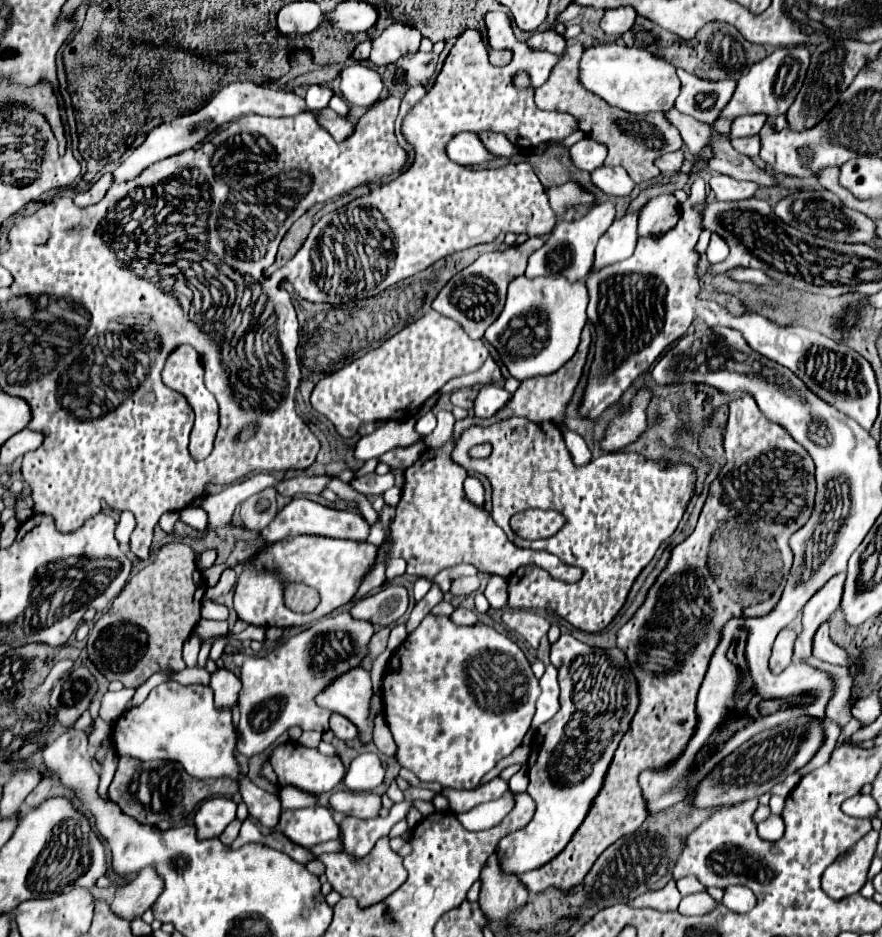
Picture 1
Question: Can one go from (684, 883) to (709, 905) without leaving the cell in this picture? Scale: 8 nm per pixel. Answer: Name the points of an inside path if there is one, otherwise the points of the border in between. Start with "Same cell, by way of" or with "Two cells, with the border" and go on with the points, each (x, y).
Two cells, with the border (682, 897), (694, 895), (696, 893), (704, 892), (706, 890)

